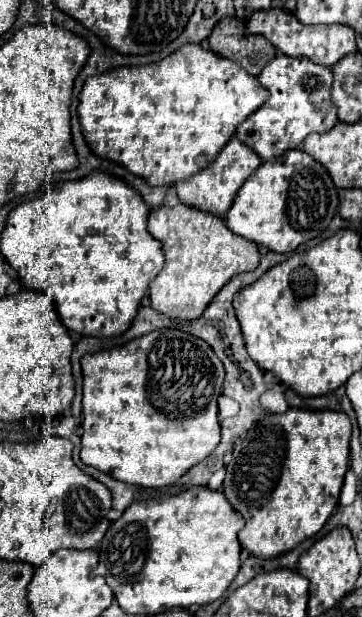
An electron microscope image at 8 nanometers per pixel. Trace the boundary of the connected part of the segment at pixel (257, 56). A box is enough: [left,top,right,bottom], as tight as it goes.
[209,16,277,76]

